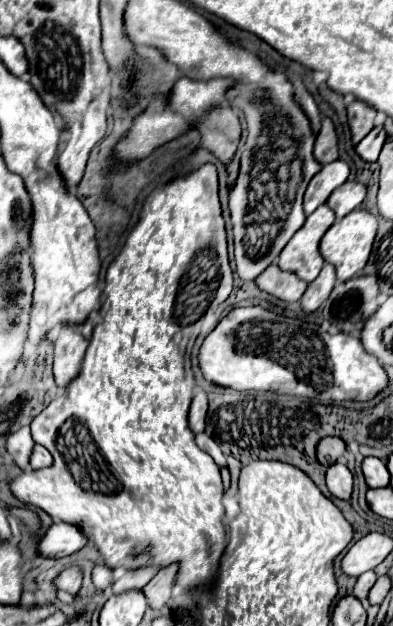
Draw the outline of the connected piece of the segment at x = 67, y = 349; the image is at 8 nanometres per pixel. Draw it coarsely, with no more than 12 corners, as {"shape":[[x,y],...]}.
{"shape":[[60,328],[54,378],[64,390],[80,374],[88,342],[78,328]]}

